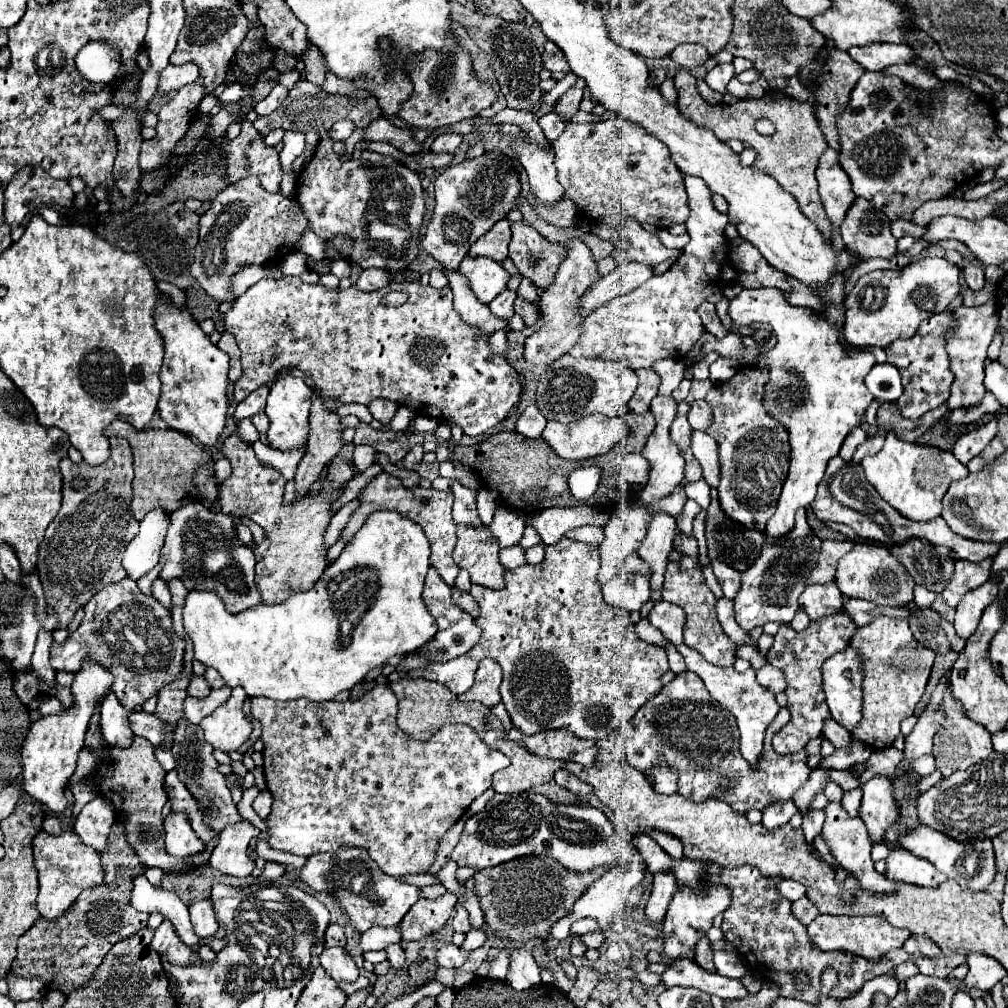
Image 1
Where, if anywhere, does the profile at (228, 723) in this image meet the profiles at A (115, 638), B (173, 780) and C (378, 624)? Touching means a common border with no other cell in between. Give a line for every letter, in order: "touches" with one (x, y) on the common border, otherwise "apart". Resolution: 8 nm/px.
A: apart
B: apart
C: touches (243, 689)

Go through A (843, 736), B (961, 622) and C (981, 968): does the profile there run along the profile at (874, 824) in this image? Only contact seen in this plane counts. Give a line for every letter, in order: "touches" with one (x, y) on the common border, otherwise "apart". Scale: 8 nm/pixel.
A: apart
B: apart
C: apart

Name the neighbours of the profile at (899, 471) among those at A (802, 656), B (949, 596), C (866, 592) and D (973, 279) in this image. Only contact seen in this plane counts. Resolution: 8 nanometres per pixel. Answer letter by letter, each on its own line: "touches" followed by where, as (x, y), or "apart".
A: apart
B: apart
C: apart
D: apart

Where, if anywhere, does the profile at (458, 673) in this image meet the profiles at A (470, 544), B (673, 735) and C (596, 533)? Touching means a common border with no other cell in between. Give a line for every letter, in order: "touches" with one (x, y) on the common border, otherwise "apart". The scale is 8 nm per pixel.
A: touches (491, 587)
B: touches (647, 701)
C: touches (579, 541)

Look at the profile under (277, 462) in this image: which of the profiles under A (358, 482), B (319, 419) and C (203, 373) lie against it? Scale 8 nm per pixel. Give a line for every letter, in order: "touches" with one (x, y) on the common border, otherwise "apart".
A: apart
B: touches (298, 463)
C: apart

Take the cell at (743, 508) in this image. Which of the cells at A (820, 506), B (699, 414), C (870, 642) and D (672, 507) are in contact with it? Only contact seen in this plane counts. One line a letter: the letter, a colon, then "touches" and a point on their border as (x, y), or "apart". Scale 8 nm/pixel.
A: apart
B: touches (711, 413)
C: apart
D: apart

